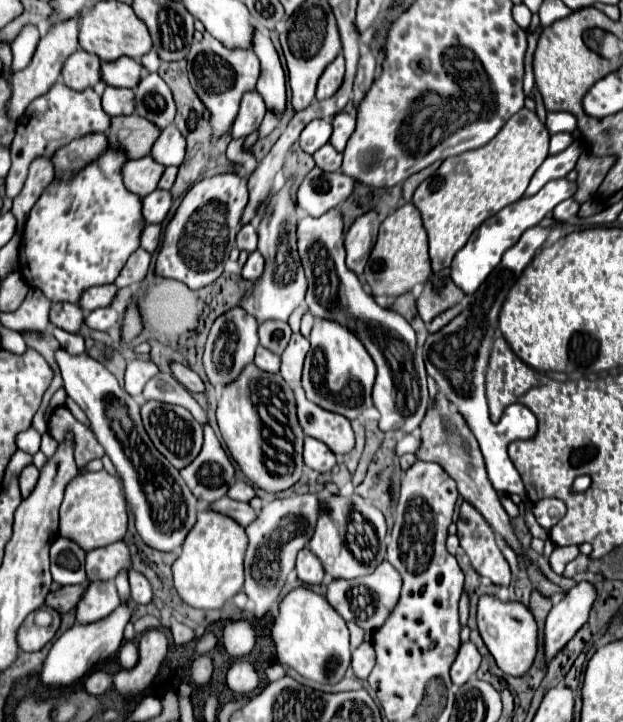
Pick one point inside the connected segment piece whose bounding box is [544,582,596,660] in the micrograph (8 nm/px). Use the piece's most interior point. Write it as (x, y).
(570, 612)

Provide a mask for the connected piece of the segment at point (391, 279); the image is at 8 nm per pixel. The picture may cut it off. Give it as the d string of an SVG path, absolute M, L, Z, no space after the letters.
M408 202L382 222L364 276L374 296L402 296L410 292L416 284L424 284L430 272L432 268L428 256L428 234L424 230L418 208Z

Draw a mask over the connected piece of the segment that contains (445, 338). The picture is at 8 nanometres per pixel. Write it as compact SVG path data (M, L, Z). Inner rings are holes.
M542 226L526 230L526 234L522 234L522 238L502 256L498 270L494 270L494 274L490 278L486 278L486 282L470 296L470 306L466 310L462 310L462 314L458 314L452 322L448 322L442 330L430 334L426 340L426 346L424 346L428 352L428 362L426 362L428 376L432 376L436 380L440 392L448 398L450 404L454 404L458 408L458 412L464 416L468 428L476 436L482 456L486 460L486 470L488 470L494 490L500 494L518 494L520 498L526 496L524 482L508 458L506 444L500 440L500 436L496 432L496 424L488 416L486 368L488 368L490 350L492 350L492 344L496 338L494 326L498 324L498 314L502 310L506 294L510 292L512 284L518 280L522 270L530 264L534 254L542 248L542 244L546 242L546 236L548 236L548 230Z

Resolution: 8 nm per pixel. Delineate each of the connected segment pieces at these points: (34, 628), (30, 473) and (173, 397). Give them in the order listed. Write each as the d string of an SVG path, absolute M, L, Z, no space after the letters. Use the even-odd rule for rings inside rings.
M42 606L38 612L30 614L26 622L22 624L22 630L18 632L18 644L24 652L34 652L44 648L60 628L62 616L58 610L50 606Z
M30 464L30 466L26 466L22 470L22 474L20 474L20 490L22 490L24 498L34 490L34 486L38 482L38 476L40 476L40 470L34 464Z
M158 372L146 386L142 392L142 400L162 400L168 404L180 404L184 408L188 408L192 412L192 416L200 422L206 424L206 412L200 408L200 404L190 396L190 392L178 382L174 380L172 374L168 372Z

